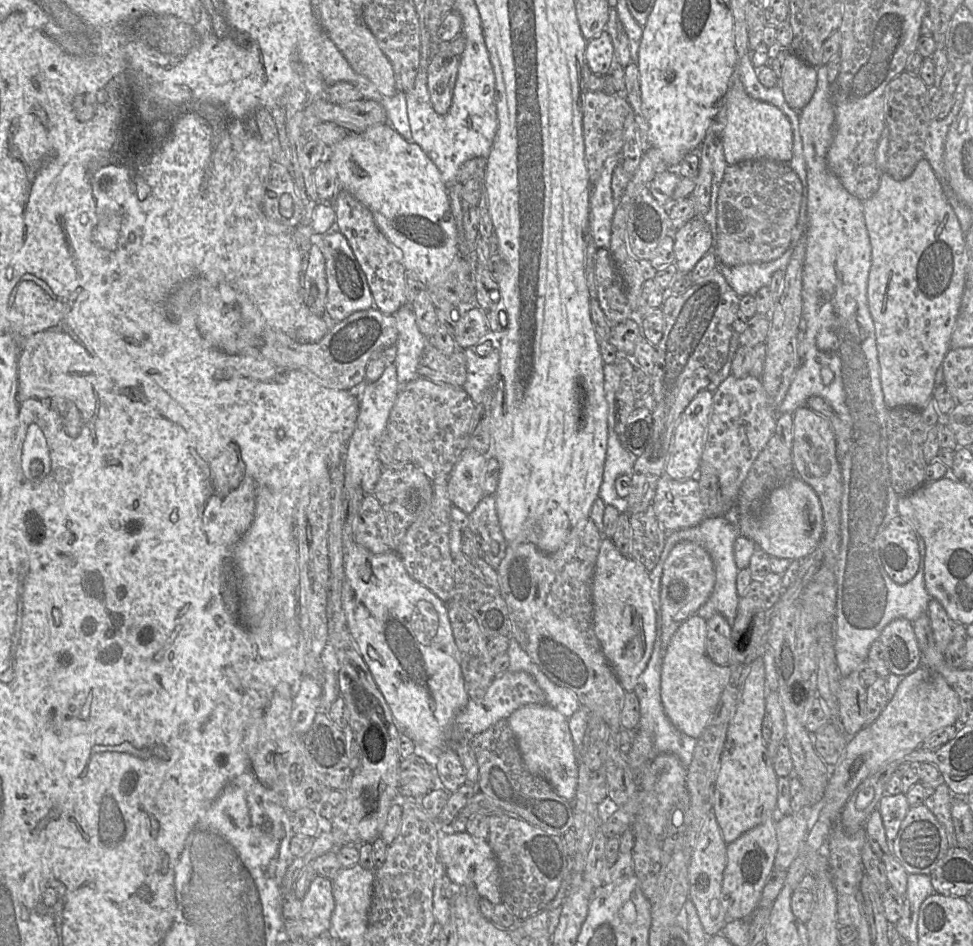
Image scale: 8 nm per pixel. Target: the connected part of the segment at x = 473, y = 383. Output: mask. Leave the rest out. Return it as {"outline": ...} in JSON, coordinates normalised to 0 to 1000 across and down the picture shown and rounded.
{"outline":[[[485,367],[476,369],[479,382],[477,412],[488,427],[496,425],[505,415],[510,416],[513,401],[513,373],[507,370],[498,377],[491,376]]]}

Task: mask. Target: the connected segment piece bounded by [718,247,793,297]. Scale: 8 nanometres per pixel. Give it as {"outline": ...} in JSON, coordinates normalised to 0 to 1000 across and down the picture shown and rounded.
{"outline":[[[815,261],[811,262],[802,273],[780,279],[765,279],[761,281],[738,280],[742,292],[760,313],[776,313],[784,303],[791,300],[793,291],[800,285],[806,285],[814,270]]]}

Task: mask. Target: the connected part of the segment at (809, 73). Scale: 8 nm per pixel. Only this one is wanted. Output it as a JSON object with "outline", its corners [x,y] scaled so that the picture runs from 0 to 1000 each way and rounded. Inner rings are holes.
{"outline":[[[812,55],[805,66],[800,87],[811,112],[822,117],[832,108],[839,95],[840,71]]]}

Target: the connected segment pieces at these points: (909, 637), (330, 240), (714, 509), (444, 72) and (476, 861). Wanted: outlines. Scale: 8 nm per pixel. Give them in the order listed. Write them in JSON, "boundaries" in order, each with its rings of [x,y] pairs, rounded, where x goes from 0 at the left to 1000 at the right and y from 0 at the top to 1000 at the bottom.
{"boundaries":[[[[923,653],[915,658],[901,674],[903,693],[917,712],[931,715],[948,703],[948,687],[937,658]]],[[[347,243],[337,245],[328,251],[326,259],[334,276],[336,298],[335,335],[341,340],[346,340],[357,336],[365,329],[381,326],[383,314],[376,291],[355,249]]],[[[717,501],[704,507],[694,507],[684,502],[677,506],[669,537],[682,561],[709,558],[727,548],[744,545],[755,534],[755,527],[748,527],[740,521],[736,525],[729,525],[727,520],[721,520],[717,507]]],[[[451,47],[439,74],[439,93],[448,119],[455,122],[465,110],[471,78],[472,61],[460,53],[460,47]]],[[[479,878],[457,879],[451,887],[450,908],[469,937],[489,941],[493,948],[502,950],[508,957],[516,953],[513,912],[501,888]]]]}

